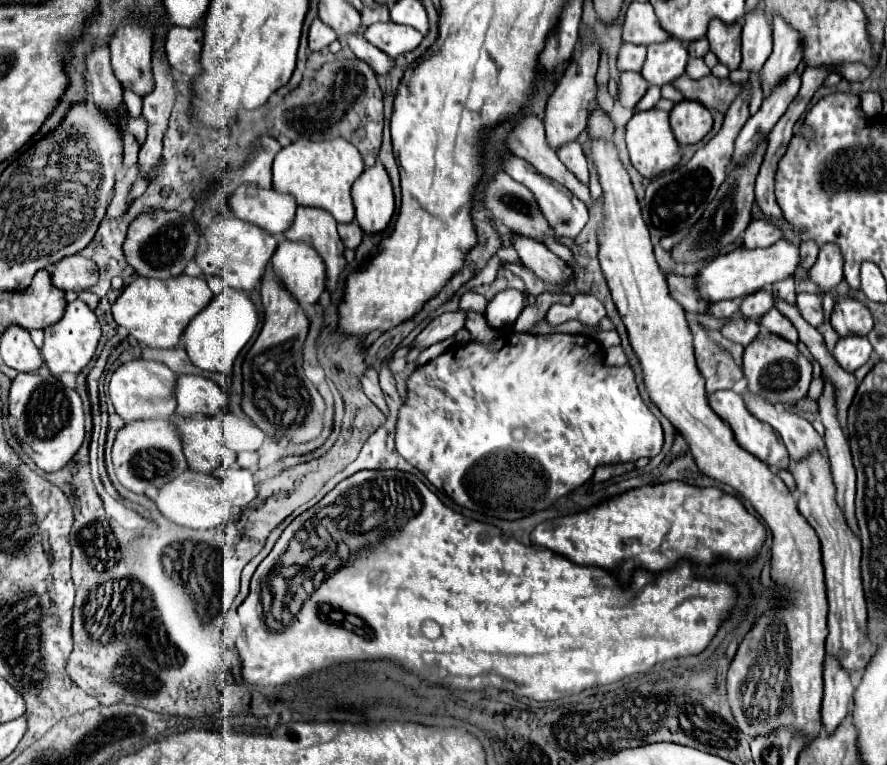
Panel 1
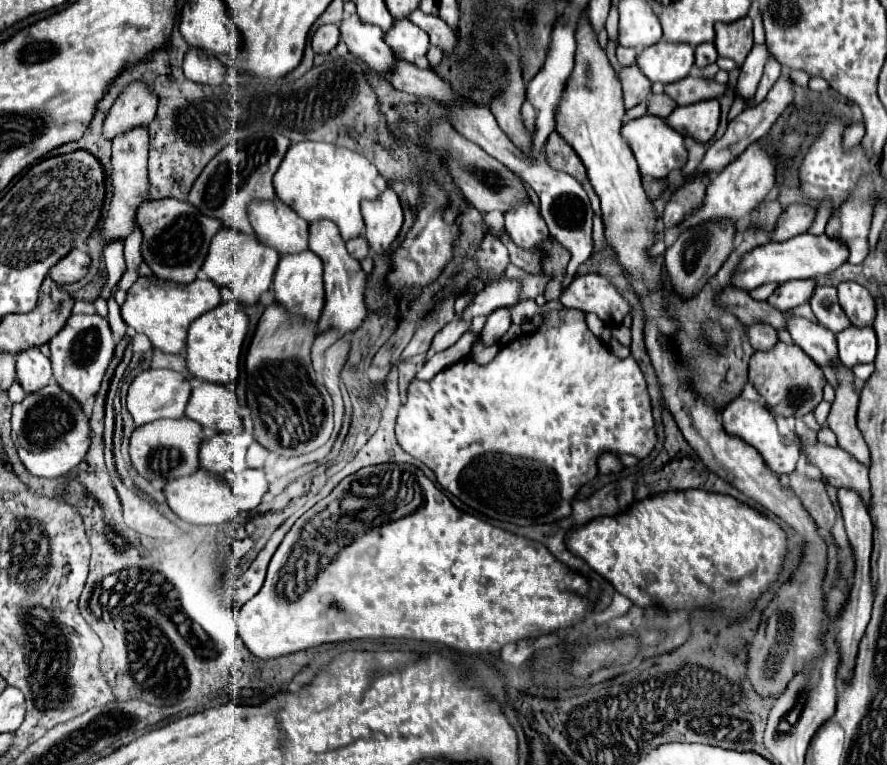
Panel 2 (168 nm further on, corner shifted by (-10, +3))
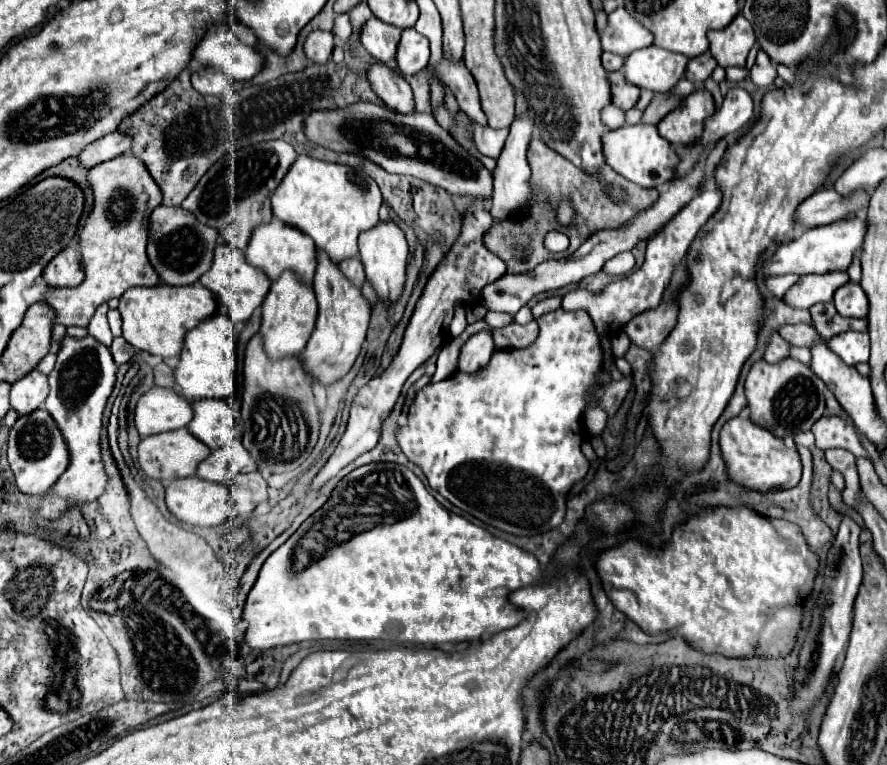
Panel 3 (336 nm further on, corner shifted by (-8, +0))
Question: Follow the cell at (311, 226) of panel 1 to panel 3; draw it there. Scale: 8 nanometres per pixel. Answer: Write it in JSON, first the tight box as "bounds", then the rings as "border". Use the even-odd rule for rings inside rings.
{"bounds":[300,251,370,387],"border":[[[318,251],[314,293],[318,299],[316,329],[314,329],[306,349],[300,353],[300,361],[304,363],[304,369],[308,371],[308,375],[326,387],[326,385],[332,385],[338,379],[342,379],[352,369],[354,361],[358,359],[362,343],[366,339],[366,329],[368,329],[368,321],[370,321],[370,305],[362,297],[360,289],[356,291],[356,287],[340,273],[338,265],[330,263],[330,259],[324,251]]]}

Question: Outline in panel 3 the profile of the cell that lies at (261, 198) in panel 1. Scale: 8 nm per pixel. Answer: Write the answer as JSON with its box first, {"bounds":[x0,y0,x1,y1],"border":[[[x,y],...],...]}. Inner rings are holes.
{"bounds":[246,219,316,287],"border":[[[272,219],[266,225],[260,225],[258,229],[254,229],[250,243],[246,247],[246,261],[252,267],[258,267],[260,271],[264,271],[268,275],[270,281],[276,281],[282,271],[294,271],[302,283],[312,287],[314,281],[314,271],[316,271],[316,245],[312,243],[312,239],[308,239],[308,235],[304,235],[300,229],[290,227],[278,219]]]}

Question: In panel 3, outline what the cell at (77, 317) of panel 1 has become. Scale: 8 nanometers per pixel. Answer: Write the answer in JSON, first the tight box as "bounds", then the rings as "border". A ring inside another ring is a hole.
{"bounds":[38,335,116,521],"border":[[[90,335],[84,339],[64,337],[56,365],[48,375],[50,393],[46,397],[44,409],[56,419],[56,427],[60,427],[68,453],[70,463],[64,475],[54,483],[54,487],[44,495],[38,507],[38,517],[44,521],[56,521],[72,507],[82,503],[94,501],[96,495],[102,495],[108,485],[108,475],[102,463],[100,453],[100,433],[102,433],[102,415],[106,401],[116,383],[116,363],[110,351],[96,343]]]}

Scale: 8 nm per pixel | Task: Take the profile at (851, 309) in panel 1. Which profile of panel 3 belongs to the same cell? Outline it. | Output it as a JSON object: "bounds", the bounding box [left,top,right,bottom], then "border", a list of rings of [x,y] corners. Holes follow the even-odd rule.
{"bounds":[834,283,868,317],"border":[[[846,283],[834,293],[834,305],[842,317],[866,317],[868,299],[858,283]]]}

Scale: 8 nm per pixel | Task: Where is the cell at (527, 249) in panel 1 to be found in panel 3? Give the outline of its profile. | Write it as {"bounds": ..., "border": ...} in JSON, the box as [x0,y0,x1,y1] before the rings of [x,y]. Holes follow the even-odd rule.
{"bounds":[490,111,534,219],"border":[[[528,111],[526,115],[518,117],[512,127],[510,127],[510,135],[506,139],[506,145],[496,161],[496,169],[492,171],[492,179],[494,179],[494,189],[492,189],[492,207],[490,213],[496,219],[506,219],[508,215],[514,215],[520,207],[524,207],[528,195],[530,195],[530,167],[528,167],[528,159],[526,159],[526,151],[528,151],[528,143],[532,139],[532,131],[534,131],[534,115]]]}

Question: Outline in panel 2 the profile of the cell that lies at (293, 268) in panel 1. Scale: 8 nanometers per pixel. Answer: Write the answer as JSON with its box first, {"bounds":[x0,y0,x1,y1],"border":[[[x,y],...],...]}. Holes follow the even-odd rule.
{"bounds":[274,252,324,322],"border":[[[296,252],[296,254],[286,254],[280,258],[276,276],[274,276],[274,294],[284,308],[288,308],[290,314],[300,314],[312,322],[318,320],[324,308],[324,280],[322,280],[322,260],[312,252]]]}

